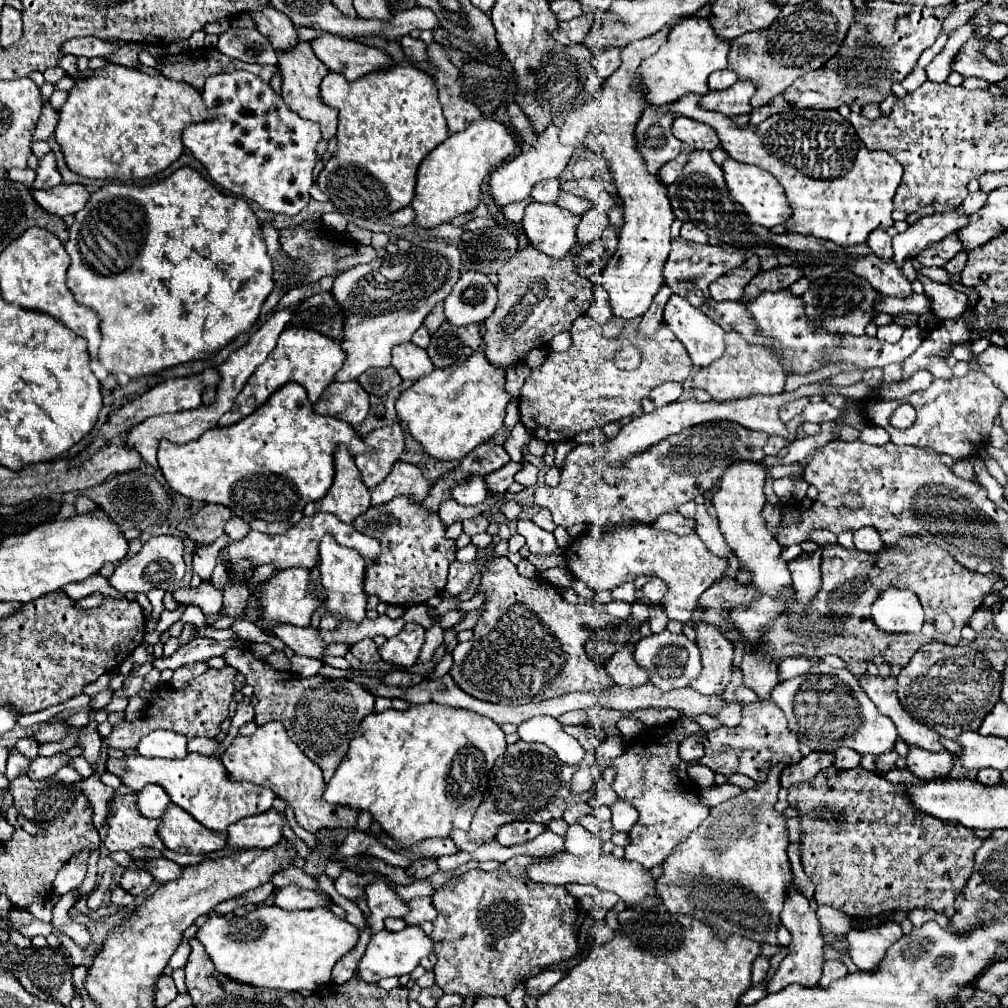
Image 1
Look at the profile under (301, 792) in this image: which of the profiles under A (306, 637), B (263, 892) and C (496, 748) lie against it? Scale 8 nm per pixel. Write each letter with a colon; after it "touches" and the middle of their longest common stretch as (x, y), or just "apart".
A: apart
B: apart
C: touches (336, 803)

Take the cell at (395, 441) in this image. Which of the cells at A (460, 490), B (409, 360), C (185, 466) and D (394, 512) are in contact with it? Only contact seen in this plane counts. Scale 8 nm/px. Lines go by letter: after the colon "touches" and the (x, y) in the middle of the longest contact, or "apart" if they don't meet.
A: apart
B: apart
C: touches (366, 445)
D: apart

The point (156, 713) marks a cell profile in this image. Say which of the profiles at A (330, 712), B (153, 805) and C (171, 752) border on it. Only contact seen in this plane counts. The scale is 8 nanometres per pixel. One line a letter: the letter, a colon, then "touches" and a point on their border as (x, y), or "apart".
A: touches (233, 667)
B: apart
C: touches (161, 729)

